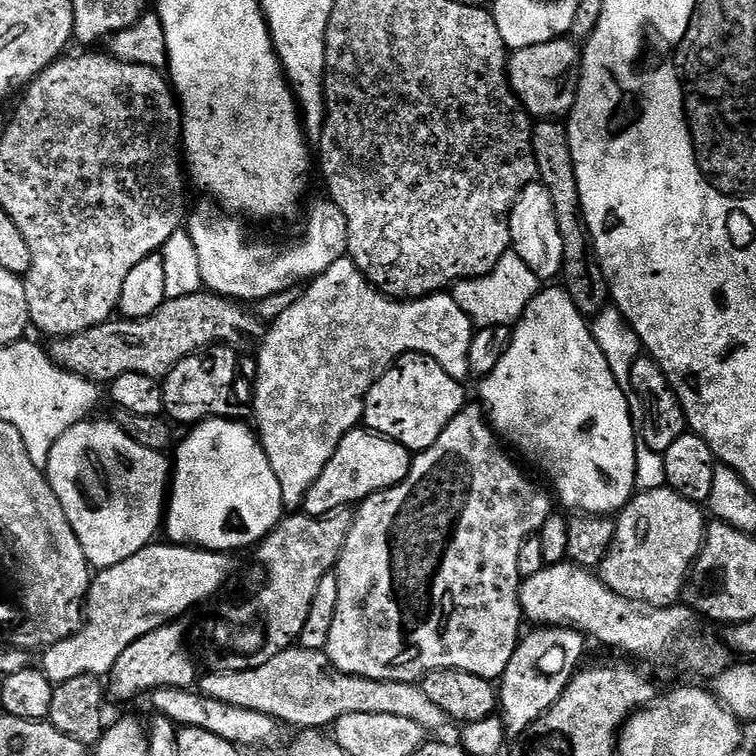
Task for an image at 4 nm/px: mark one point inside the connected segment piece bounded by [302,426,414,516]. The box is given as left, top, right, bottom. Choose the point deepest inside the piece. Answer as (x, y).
(365, 462)

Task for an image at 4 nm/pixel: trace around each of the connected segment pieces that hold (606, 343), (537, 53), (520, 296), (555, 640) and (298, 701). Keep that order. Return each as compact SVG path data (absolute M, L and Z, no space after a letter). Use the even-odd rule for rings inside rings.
M615 306L603 308L590 324L598 348L606 355L606 362L610 365L611 373L614 374L615 381L618 382L619 389L627 398L628 409L631 412L631 425L634 426L636 438L636 492L649 492L665 487L668 483L666 478L666 466L661 453L650 450L646 446L646 438L643 435L645 428L645 408L641 400L632 391L630 386L630 370L633 369L637 357L642 354L642 345L636 332L629 326L628 320Z
M561 38L515 49L508 58L508 81L533 118L564 118L576 101L582 48L575 39Z
M510 250L498 262L498 266L490 270L490 274L482 278L460 280L452 285L450 295L454 302L458 302L458 306L462 306L476 328L512 326L522 318L526 306L539 294L541 287L542 282L536 277L534 270L530 270L530 266L526 266L526 262L522 262L522 258L518 258L518 254Z
M536 626L531 630L533 632L529 636L527 633L516 645L498 681L498 704L502 709L504 731L512 738L519 738L530 725L538 722L538 718L542 718L542 714L546 714L546 710L550 710L550 706L554 706L554 702L558 702L558 698L562 698L584 656L586 637L575 628Z
M299 646L287 648L257 668L244 668L241 672L220 670L220 673L212 672L209 676L201 675L198 688L211 700L272 716L281 725L293 724L297 730L324 730L343 715L357 713L394 714L395 717L410 718L427 730L446 724L444 712L426 698L423 687L351 676L335 668L324 652Z

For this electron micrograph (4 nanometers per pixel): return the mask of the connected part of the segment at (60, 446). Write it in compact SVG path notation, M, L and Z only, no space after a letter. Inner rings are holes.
M96 419L81 420L70 430L66 430L66 434L58 438L58 442L54 442L46 475L48 485L54 490L74 534L78 534L78 542L82 542L82 550L89 565L99 570L118 566L118 562L126 562L130 554L138 554L138 550L157 539L156 531L159 528L161 531L162 521L166 516L170 460L165 453L138 446L138 442L134 442L134 438L130 438L111 419Z

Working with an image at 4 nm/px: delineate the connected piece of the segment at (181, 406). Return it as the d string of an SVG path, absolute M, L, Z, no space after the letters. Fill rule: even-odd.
M213 346L182 358L182 362L178 362L178 366L174 366L174 370L170 370L162 380L163 415L177 425L180 423L187 426L195 426L201 420L240 420L244 415L249 415L252 389L256 382L256 366L251 359L243 360L240 356L243 355L231 346Z

